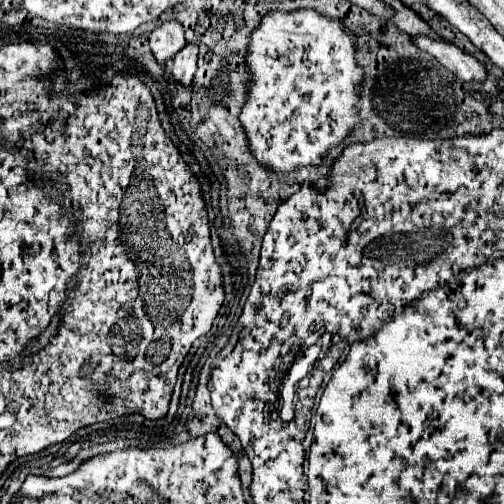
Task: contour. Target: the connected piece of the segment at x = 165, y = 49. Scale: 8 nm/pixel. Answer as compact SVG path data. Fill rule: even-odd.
M167 21L163 25L159 25L151 35L149 35L149 43L151 43L151 51L157 59L159 65L165 65L177 51L181 51L185 47L185 35L183 35L183 27L177 21Z

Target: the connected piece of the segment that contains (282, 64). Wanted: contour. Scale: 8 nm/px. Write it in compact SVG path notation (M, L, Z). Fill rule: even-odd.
M311 9L269 13L253 31L245 61L253 71L253 83L241 111L241 123L255 159L271 171L287 175L295 167L321 163L323 155L331 147L337 147L357 123L357 89L363 79L363 69L355 61L355 35L347 33L339 21Z

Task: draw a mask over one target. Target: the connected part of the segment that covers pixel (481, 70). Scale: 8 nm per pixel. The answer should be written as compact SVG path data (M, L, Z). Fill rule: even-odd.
M413 35L411 39L413 39L415 47L433 55L445 69L453 71L459 79L481 81L481 83L485 81L485 77L487 77L485 67L473 55L467 55L465 51L457 49L453 43L437 41L437 39L431 39L429 35Z

